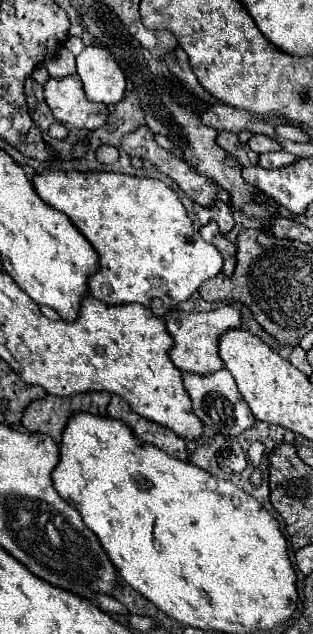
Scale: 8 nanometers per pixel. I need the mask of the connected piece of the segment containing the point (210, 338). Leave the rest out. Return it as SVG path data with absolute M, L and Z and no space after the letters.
M220 306L212 312L202 312L202 314L186 314L186 312L178 312L178 310L170 310L166 314L166 328L174 338L174 348L170 350L170 360L182 372L212 374L212 372L224 368L224 362L220 360L220 354L218 354L220 336L238 326L240 326L240 312L234 306Z

